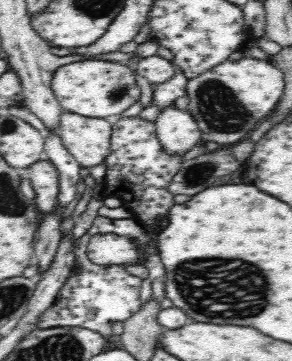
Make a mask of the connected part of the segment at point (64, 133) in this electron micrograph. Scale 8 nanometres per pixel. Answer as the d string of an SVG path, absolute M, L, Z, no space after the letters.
M64 111L60 122L61 141L82 167L92 168L111 153L113 128L108 120Z

